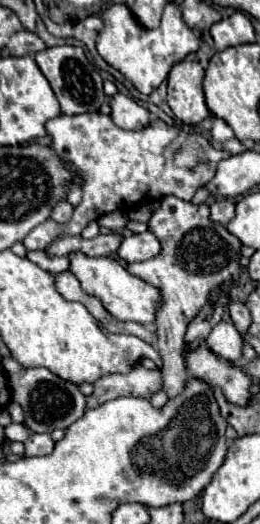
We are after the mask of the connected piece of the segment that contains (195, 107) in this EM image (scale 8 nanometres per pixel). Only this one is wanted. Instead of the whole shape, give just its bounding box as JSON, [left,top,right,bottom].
[167,61,209,125]

